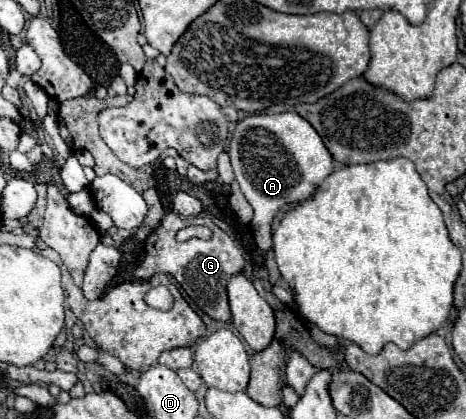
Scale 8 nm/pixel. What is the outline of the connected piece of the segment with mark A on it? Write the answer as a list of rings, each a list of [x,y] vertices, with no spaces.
[[[280,113],[280,115],[250,115],[242,121],[238,121],[234,137],[230,141],[230,163],[236,175],[236,181],[246,197],[246,201],[252,205],[254,209],[254,219],[250,221],[252,233],[254,233],[254,241],[256,245],[266,253],[272,247],[270,241],[270,225],[272,219],[278,215],[278,211],[284,205],[292,205],[292,203],[302,203],[310,197],[314,197],[314,189],[318,189],[318,185],[332,173],[332,155],[326,149],[326,145],[322,143],[320,135],[316,133],[316,129],[298,113]]]

